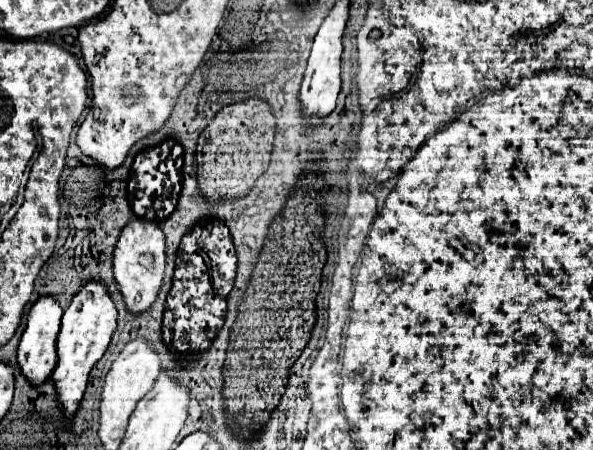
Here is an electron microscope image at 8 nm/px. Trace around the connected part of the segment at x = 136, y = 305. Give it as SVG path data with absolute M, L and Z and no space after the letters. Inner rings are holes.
M134 219L132 223L128 223L114 251L114 279L118 283L118 291L124 297L124 305L130 313L140 315L152 307L162 285L164 267L166 267L166 253L164 253L162 229L144 219Z

